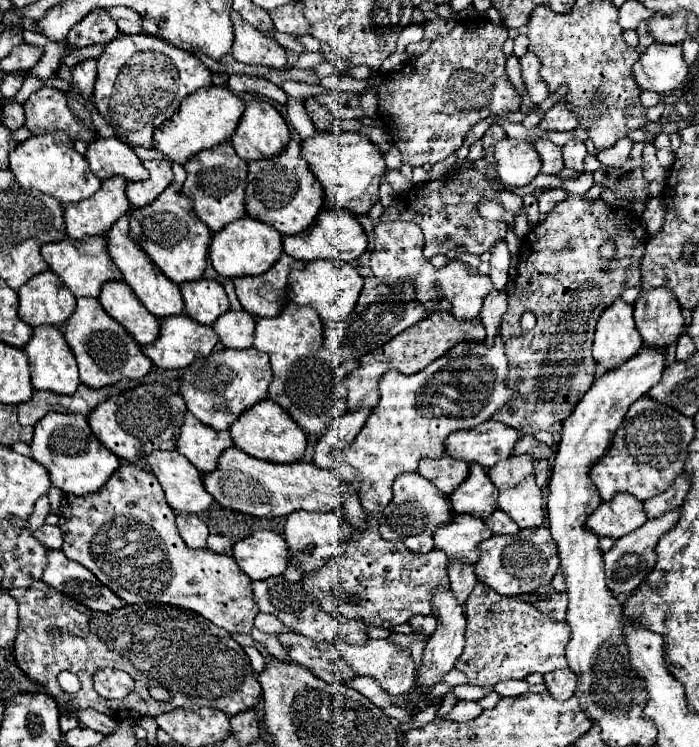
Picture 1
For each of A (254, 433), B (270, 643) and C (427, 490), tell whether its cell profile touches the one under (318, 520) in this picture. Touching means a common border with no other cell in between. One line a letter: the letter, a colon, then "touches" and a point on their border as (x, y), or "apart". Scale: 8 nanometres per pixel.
A: apart
B: apart
C: apart

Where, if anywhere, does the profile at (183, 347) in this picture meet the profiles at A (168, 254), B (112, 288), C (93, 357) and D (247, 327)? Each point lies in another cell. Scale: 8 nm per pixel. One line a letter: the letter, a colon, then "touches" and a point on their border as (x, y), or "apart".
A: apart
B: touches (157, 335)
C: touches (146, 356)
D: touches (215, 332)

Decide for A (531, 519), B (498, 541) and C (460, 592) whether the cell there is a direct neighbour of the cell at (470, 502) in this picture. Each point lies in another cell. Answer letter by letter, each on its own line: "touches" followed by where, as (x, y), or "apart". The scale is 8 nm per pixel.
A: touches (495, 488)
B: apart
C: apart

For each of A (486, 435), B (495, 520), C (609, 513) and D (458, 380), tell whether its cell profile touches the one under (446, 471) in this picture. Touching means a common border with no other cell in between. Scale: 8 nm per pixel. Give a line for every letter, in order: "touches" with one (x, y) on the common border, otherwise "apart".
A: touches (457, 459)
B: apart
C: apart
D: touches (428, 457)

